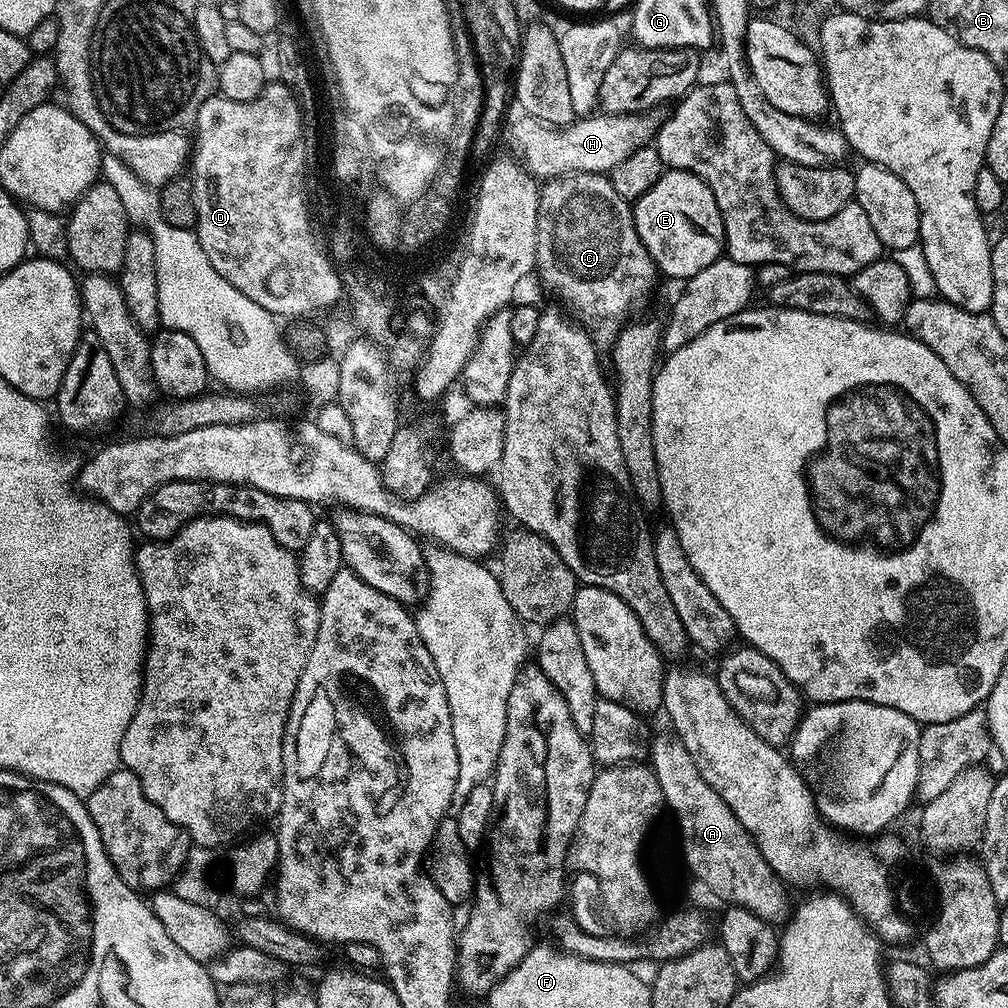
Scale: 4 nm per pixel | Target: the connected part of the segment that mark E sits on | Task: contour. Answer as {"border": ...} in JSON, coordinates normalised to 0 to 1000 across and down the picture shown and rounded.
{"border":[[[660,169],[653,181],[627,202],[627,215],[633,236],[637,236],[637,244],[641,244],[652,267],[674,280],[682,280],[692,268],[700,268],[719,253],[712,200],[708,200],[704,185],[687,171]]]}

